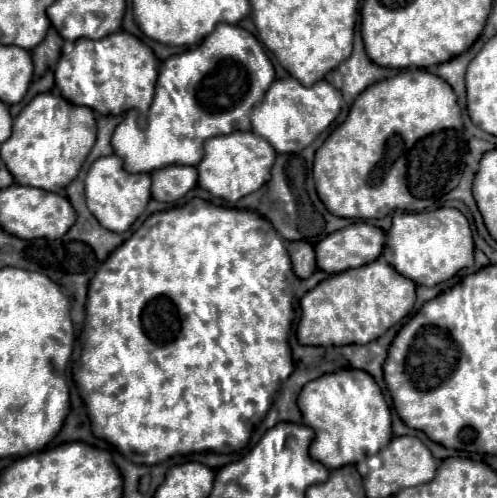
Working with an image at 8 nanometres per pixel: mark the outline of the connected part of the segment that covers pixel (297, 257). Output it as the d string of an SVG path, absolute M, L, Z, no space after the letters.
M291 241L287 243L287 251L293 263L293 271L297 277L307 279L313 275L315 267L315 253L313 253L313 245L309 245L307 241Z

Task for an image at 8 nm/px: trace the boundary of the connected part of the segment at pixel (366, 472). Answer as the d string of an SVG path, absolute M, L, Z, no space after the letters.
M343 369L309 381L299 395L303 423L315 431L309 455L327 469L354 465L363 479L377 479L379 451L391 441L391 413L381 389L365 371Z

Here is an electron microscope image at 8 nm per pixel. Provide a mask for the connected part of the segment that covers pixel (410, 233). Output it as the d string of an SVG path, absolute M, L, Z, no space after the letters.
M439 207L422 212L395 212L382 255L403 277L409 277L417 285L435 287L449 281L459 269L471 267L474 251L473 235L465 215L456 208Z

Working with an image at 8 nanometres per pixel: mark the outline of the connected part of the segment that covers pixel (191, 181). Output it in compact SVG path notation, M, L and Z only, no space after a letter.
M171 165L151 173L151 195L157 201L177 201L189 193L197 183L197 171L189 165Z

